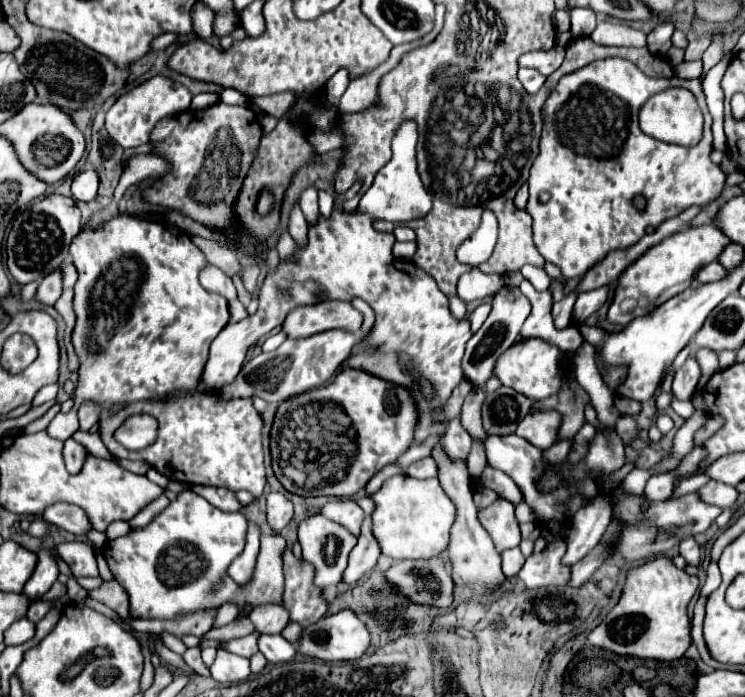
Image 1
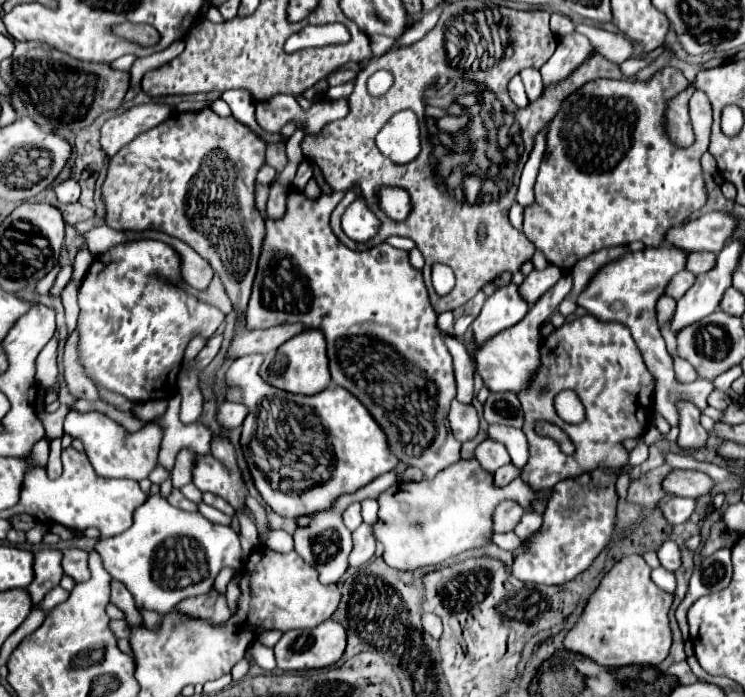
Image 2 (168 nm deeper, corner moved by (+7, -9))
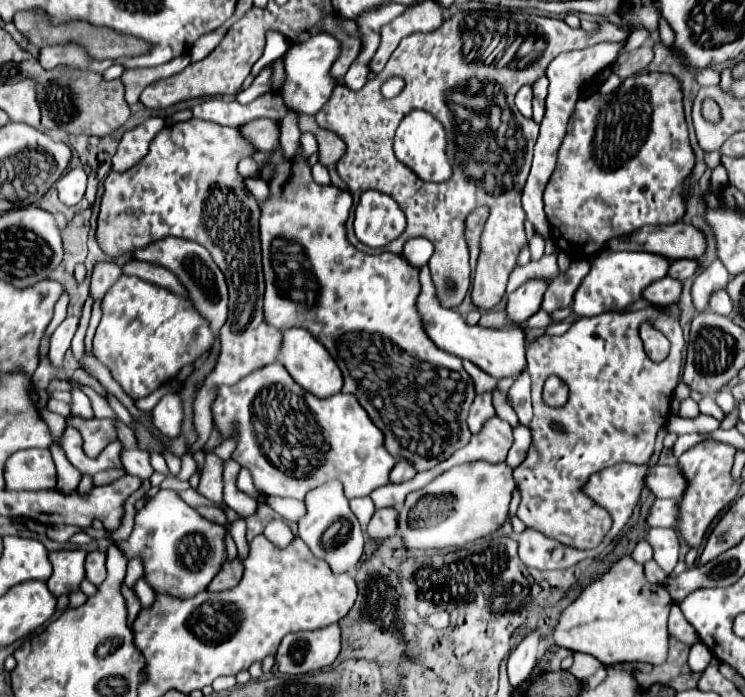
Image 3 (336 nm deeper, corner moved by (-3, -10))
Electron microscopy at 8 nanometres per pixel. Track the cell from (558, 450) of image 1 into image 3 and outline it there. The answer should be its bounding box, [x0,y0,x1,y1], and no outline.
[506,424,530,470]

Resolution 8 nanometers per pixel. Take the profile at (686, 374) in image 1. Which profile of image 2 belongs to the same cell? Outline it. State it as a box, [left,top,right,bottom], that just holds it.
[678,401,708,451]

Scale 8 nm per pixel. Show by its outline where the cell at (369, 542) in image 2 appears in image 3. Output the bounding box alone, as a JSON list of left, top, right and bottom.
[366,508,398,542]

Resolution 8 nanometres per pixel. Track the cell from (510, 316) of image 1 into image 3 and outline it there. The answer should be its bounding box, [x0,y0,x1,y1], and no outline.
[506,280,546,324]

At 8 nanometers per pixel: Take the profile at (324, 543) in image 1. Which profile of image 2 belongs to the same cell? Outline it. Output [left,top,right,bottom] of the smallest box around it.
[294,471,398,583]

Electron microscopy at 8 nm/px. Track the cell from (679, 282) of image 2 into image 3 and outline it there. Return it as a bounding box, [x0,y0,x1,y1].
[644,278,682,304]

